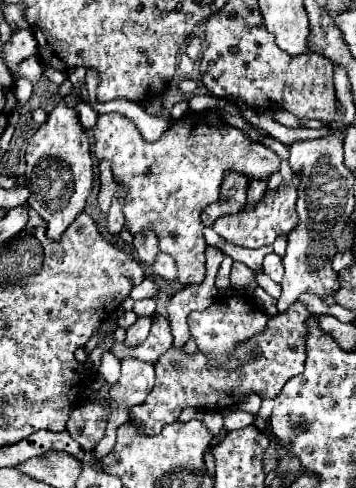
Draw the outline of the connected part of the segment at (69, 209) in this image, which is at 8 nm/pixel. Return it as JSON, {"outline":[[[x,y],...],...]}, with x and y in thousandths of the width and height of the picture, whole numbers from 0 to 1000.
{"outline":[[[171,209],[132,242],[132,250],[81,287],[70,332],[70,369],[87,393],[81,418],[132,455],[132,488],[171,492],[171,480],[205,459],[205,451],[239,430],[239,414],[261,385],[256,307],[250,283],[222,254],[216,230]]]}

